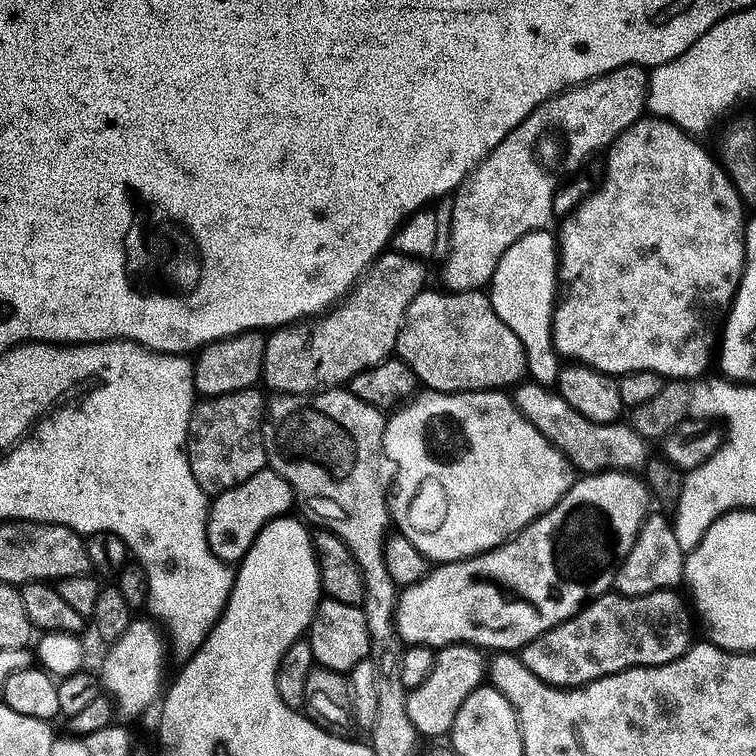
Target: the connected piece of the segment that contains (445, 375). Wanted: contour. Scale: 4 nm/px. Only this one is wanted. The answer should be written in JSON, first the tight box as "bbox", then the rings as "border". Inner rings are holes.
{"bbox":[397,289,528,393],"border":[[[427,289],[411,303],[402,334],[399,335],[397,355],[414,370],[421,385],[433,392],[460,393],[508,390],[523,383],[528,373],[525,347],[521,339],[498,318],[491,297],[482,290],[439,291]]]}

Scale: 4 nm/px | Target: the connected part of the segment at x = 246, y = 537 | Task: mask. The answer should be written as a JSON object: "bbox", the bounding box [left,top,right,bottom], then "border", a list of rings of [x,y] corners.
{"bbox":[208,470,296,566],"border":[[[271,470],[254,474],[250,482],[242,482],[242,486],[215,497],[208,510],[208,541],[213,554],[229,566],[239,565],[265,526],[287,517],[296,503],[290,482]]]}

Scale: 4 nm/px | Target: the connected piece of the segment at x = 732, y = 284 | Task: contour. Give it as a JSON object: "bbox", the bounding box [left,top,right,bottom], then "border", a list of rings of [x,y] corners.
{"bbox":[552,118,746,382],"border":[[[642,118],[607,149],[608,173],[605,174],[604,181],[598,184],[592,195],[586,198],[586,202],[582,202],[582,206],[578,206],[578,210],[574,210],[563,221],[564,229],[558,232],[560,282],[556,313],[552,319],[552,341],[557,353],[565,361],[585,364],[588,368],[617,378],[635,372],[653,372],[668,380],[696,382],[709,375],[708,367],[711,364],[713,367],[714,357],[718,352],[718,333],[722,322],[727,321],[728,314],[732,311],[736,292],[740,289],[740,280],[744,277],[746,205],[740,198],[739,190],[732,185],[723,163],[713,153],[712,157],[700,143],[697,137],[682,131],[668,120]]]}

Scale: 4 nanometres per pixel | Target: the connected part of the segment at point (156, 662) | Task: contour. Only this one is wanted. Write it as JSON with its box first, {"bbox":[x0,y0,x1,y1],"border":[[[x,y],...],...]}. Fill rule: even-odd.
{"bbox":[98,619,168,726],"border":[[[133,619],[126,634],[109,647],[110,652],[103,660],[100,672],[98,671],[101,689],[114,699],[114,718],[122,726],[132,725],[155,703],[157,705],[166,688],[168,644],[159,625],[148,620]]]}

